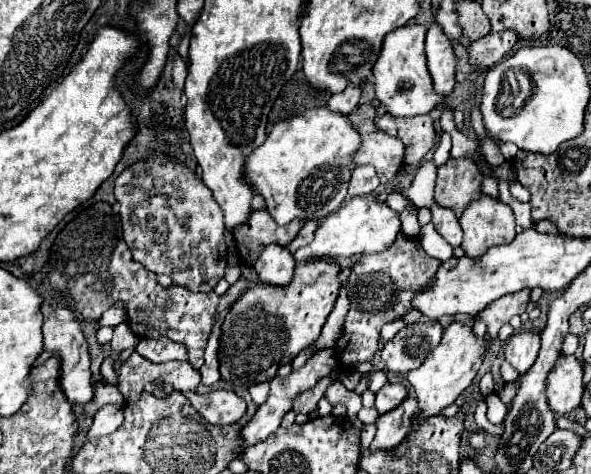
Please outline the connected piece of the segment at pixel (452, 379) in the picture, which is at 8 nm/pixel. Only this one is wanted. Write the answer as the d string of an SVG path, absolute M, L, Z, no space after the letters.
M452 323L448 329L444 329L440 345L430 353L430 357L426 357L426 361L418 369L412 369L408 373L408 381L414 387L414 393L416 393L416 399L418 399L418 407L420 407L418 415L412 419L408 435L416 433L418 425L424 419L428 419L432 415L440 415L472 383L472 379L476 377L476 373L478 373L478 369L482 365L484 349L486 349L486 341L484 339L476 339L472 335L470 327L460 325L460 323Z

